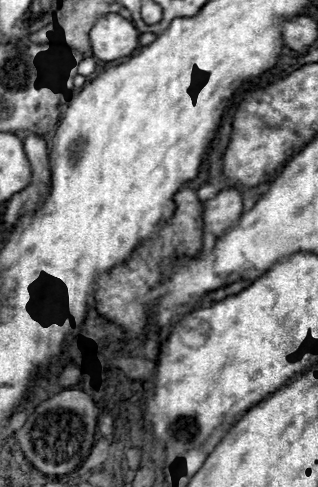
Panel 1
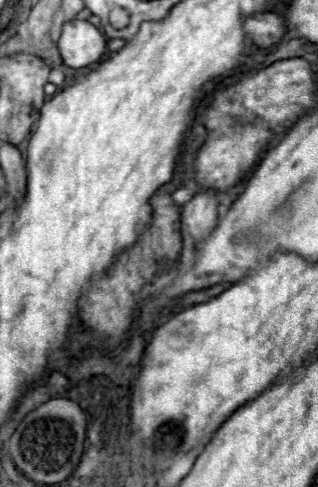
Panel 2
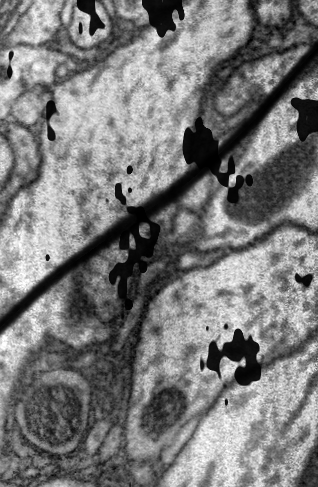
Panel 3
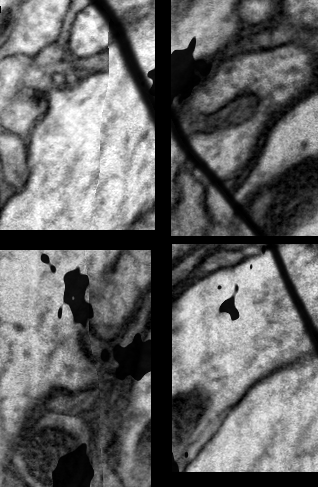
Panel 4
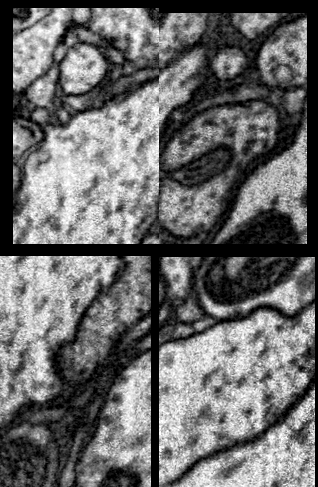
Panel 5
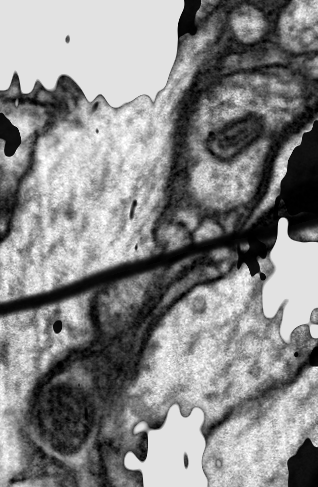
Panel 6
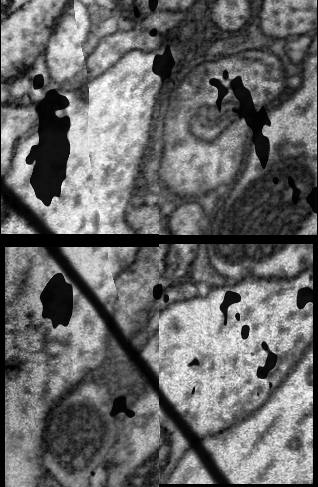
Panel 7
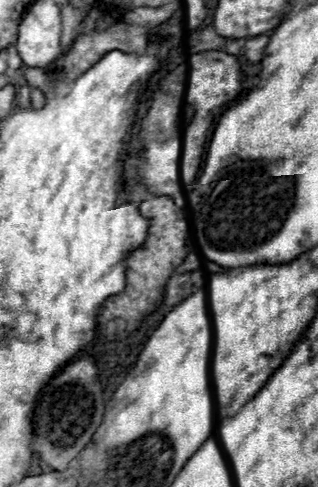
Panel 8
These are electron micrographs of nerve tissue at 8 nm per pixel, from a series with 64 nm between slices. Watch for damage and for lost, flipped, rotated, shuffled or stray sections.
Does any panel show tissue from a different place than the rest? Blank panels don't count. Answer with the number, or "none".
none

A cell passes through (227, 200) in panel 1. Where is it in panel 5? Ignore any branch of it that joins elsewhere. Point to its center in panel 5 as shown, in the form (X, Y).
(176, 265)

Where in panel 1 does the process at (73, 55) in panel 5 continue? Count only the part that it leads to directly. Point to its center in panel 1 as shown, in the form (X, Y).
(115, 38)

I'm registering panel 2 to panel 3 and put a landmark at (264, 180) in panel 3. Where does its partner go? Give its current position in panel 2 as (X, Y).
(266, 216)

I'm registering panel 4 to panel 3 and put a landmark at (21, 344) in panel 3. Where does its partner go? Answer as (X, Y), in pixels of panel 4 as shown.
(22, 391)

